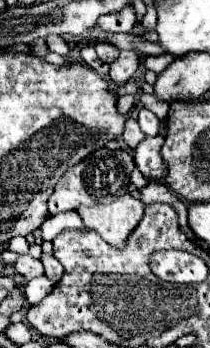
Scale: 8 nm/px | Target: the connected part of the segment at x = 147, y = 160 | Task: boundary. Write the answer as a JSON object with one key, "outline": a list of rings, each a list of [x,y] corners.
{"outline":[[[151,136],[145,138],[135,150],[133,150],[133,158],[135,158],[135,166],[139,168],[139,172],[147,178],[147,180],[163,180],[167,176],[163,158],[161,158],[161,146],[163,146],[163,136]]]}

